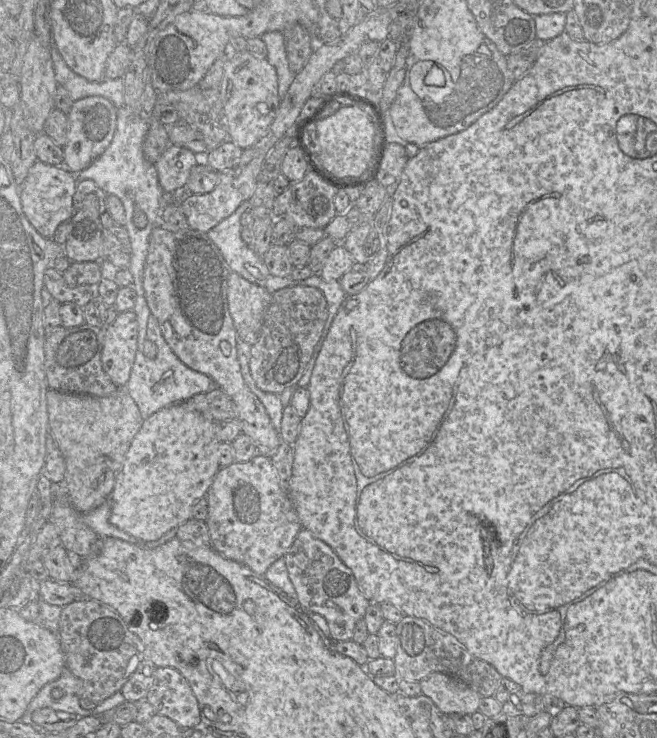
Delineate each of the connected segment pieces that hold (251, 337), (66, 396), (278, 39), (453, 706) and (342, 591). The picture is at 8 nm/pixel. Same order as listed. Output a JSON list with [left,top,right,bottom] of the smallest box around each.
[[227,271,272,345],[46,388,144,514],[261,31,295,100],[420,672,482,714],[284,528,371,640]]

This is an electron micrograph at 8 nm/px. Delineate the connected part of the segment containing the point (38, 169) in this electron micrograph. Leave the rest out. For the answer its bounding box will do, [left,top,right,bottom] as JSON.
[19,160,77,239]

